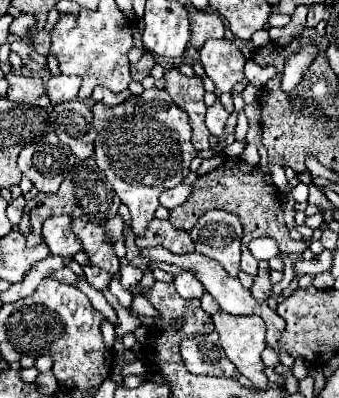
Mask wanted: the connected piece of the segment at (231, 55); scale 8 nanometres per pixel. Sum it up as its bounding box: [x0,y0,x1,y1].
[201,39,245,93]

